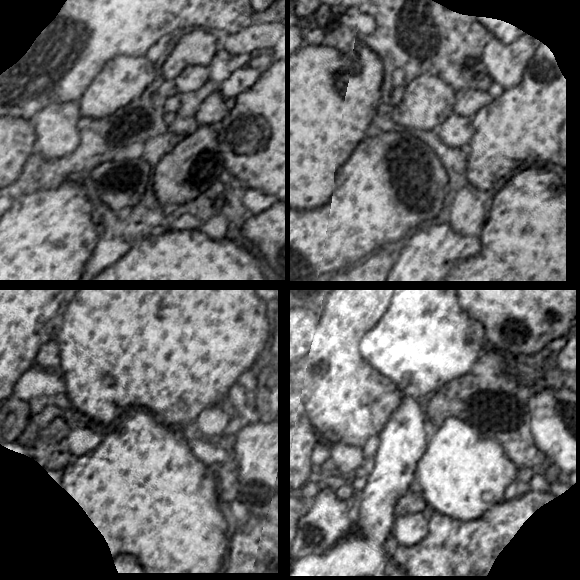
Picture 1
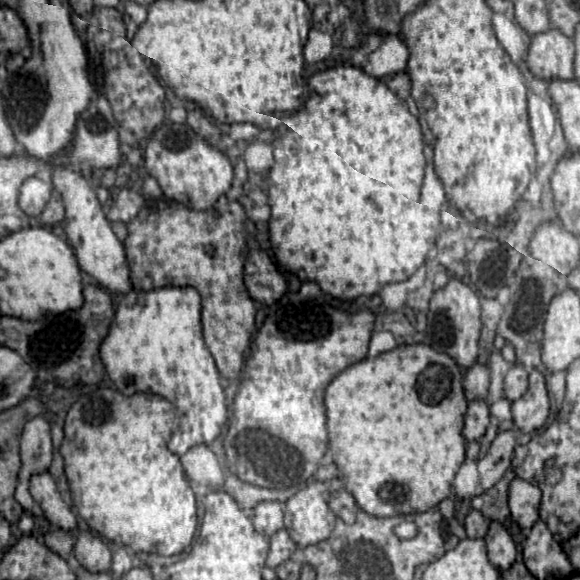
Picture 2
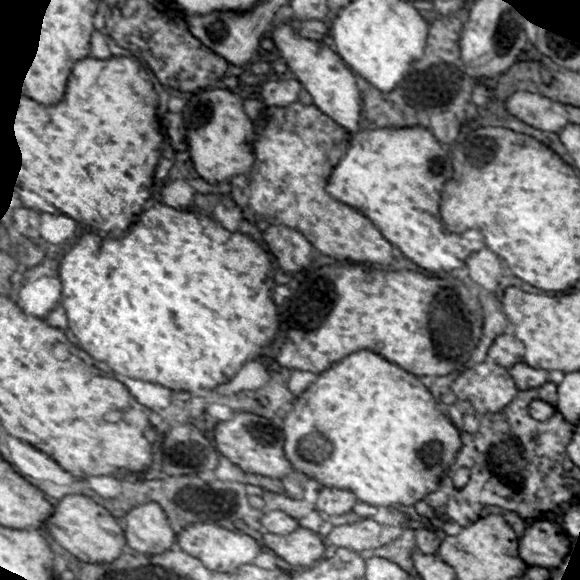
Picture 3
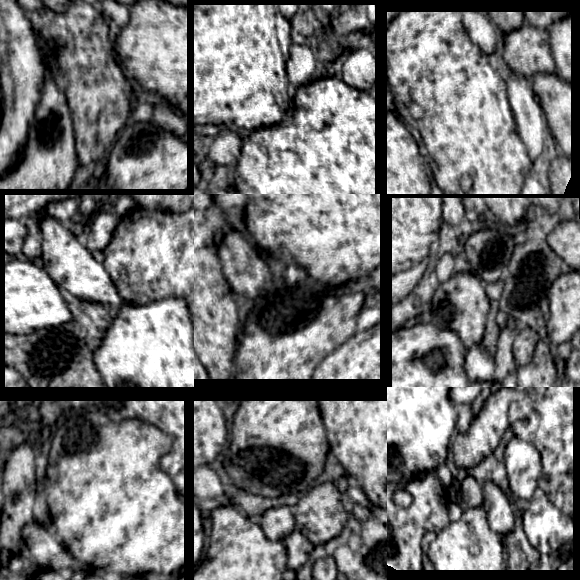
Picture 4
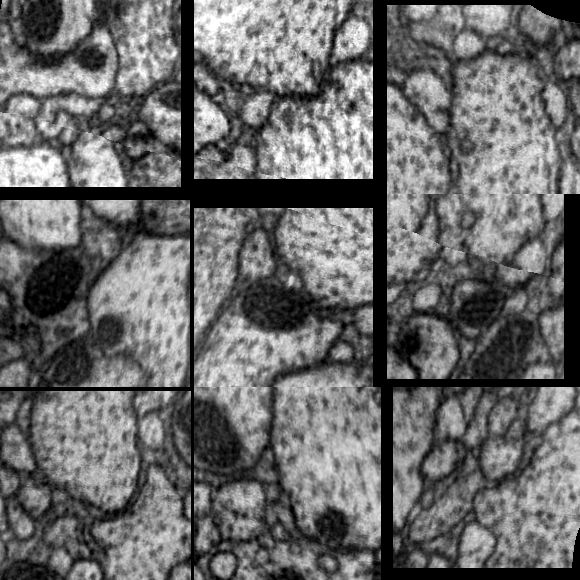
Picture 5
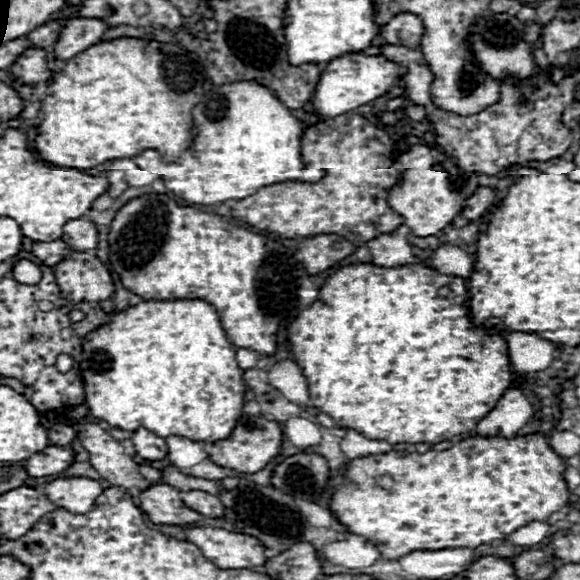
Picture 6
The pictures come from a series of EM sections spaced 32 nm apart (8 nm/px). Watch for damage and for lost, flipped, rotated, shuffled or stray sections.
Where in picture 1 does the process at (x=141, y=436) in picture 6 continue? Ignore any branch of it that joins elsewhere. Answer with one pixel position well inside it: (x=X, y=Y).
(x=241, y=79)

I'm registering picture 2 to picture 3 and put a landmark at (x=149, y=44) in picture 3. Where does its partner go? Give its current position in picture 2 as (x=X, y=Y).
(x=133, y=67)

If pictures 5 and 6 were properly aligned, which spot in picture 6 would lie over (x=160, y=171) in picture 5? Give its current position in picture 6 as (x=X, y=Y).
(x=357, y=143)

